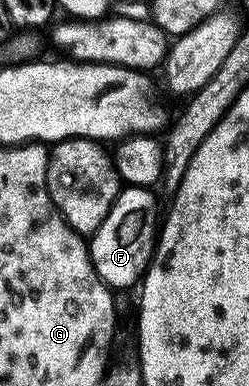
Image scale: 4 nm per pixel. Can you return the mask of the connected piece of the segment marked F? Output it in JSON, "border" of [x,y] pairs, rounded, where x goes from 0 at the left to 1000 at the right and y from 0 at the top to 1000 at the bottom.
{"border":[[[494,482],[474,518],[450,531],[434,562],[357,611],[361,671],[426,741],[446,749],[522,749],[586,710],[606,671],[618,668],[627,622],[643,606],[643,547],[618,518],[614,492],[582,484]]]}

